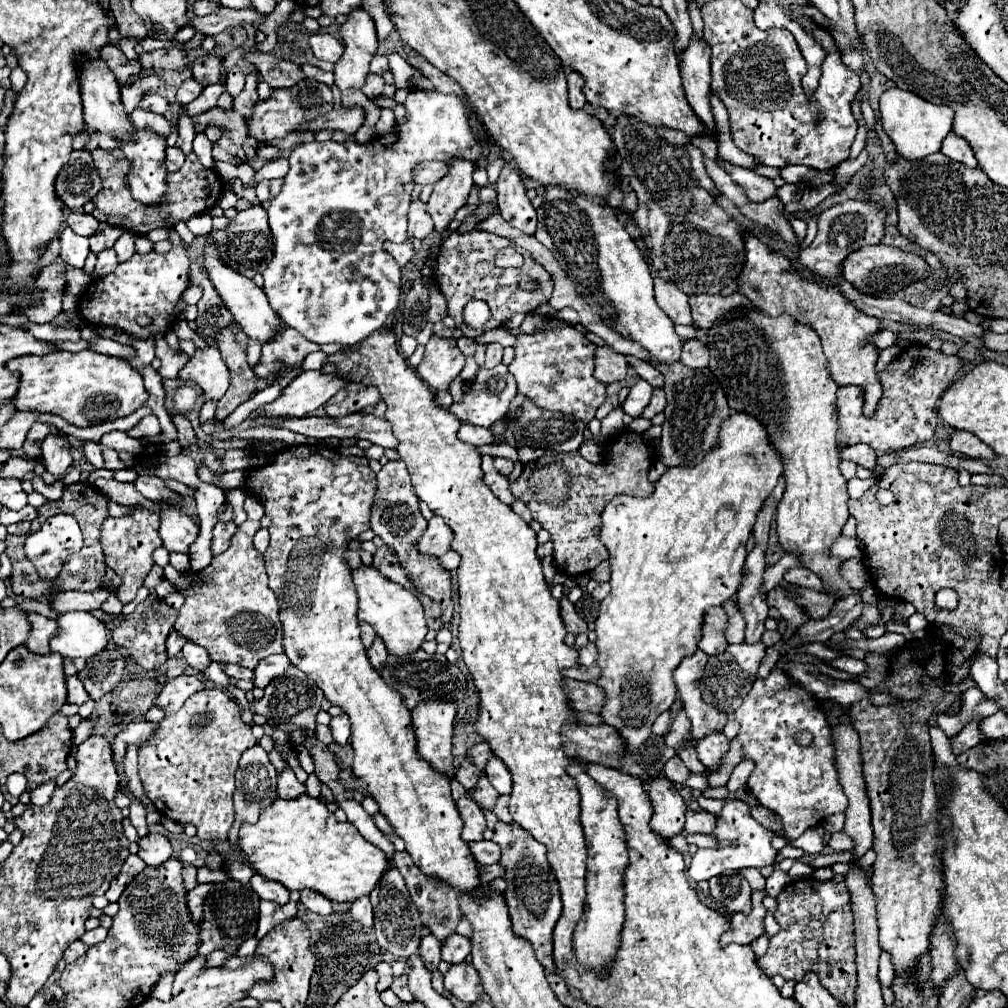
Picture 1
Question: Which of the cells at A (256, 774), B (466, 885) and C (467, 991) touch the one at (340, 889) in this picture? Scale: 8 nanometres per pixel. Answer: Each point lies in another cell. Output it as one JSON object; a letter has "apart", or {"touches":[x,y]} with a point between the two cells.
{"A":{"touches":[251,822]},"B":"apart","C":"apart"}

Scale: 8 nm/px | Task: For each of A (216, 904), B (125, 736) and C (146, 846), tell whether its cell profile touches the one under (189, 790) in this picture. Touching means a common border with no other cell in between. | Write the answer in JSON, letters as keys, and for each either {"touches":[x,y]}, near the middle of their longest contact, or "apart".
{"A":"apart","B":{"touches":[149,737]},"C":"apart"}

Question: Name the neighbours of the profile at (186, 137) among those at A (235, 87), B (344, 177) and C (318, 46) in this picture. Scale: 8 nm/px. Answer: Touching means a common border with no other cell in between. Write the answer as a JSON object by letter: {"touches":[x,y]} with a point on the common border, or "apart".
{"A":"apart","B":"apart","C":"apart"}

